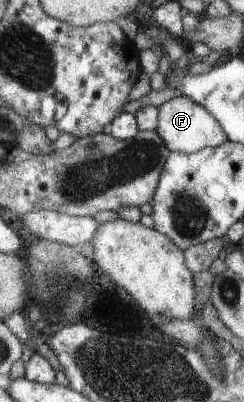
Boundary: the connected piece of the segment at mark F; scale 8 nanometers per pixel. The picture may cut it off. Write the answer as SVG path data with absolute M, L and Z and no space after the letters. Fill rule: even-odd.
M176 96L157 106L157 123L155 133L163 140L170 152L192 154L206 147L217 147L227 140L223 128L217 120L201 104L187 96Z

